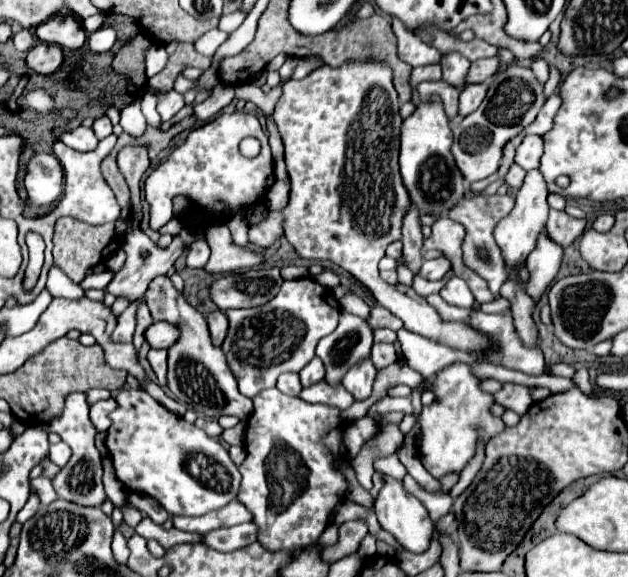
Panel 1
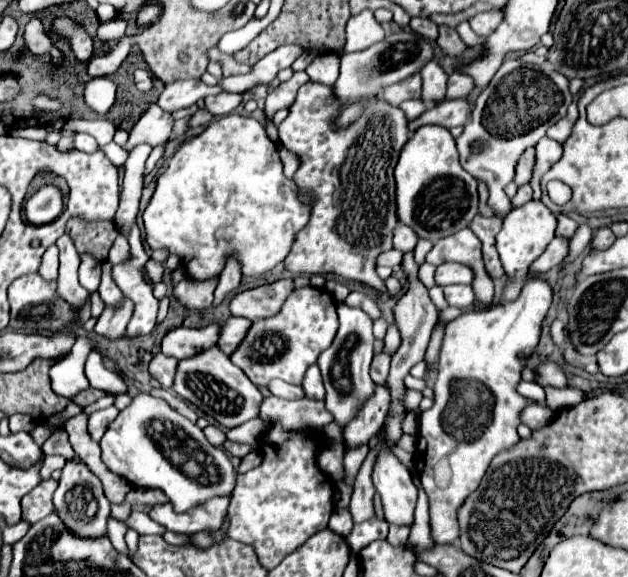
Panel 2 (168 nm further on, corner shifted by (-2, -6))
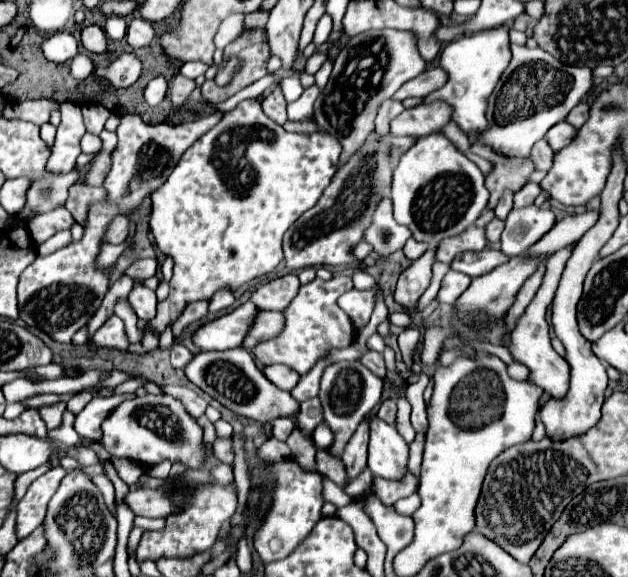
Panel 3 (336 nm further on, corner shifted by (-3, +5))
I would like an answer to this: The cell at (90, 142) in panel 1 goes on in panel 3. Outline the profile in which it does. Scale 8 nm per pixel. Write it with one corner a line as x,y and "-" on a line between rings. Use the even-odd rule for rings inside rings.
84,104
82,112
84,112
86,130
92,134
100,134
104,130
106,120
112,116
112,112
108,108
104,108
102,104

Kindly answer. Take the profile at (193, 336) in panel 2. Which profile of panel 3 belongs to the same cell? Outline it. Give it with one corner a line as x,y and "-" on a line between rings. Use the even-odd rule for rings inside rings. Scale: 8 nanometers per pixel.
246,302
234,312
204,324
194,334
196,346
200,346
202,350
238,348
244,342
244,332
248,332
248,324
252,324
252,316
256,316
256,312
258,308

